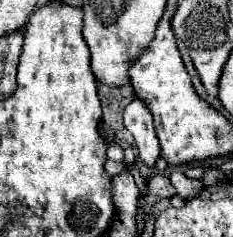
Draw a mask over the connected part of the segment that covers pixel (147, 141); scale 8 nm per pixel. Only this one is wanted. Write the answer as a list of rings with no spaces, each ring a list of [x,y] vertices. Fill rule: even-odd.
[[[132,100],[122,114],[124,128],[134,136],[136,148],[138,148],[138,158],[148,166],[154,168],[154,164],[160,158],[160,146],[158,138],[154,132],[154,122],[152,114],[148,114],[148,108],[140,100]]]

